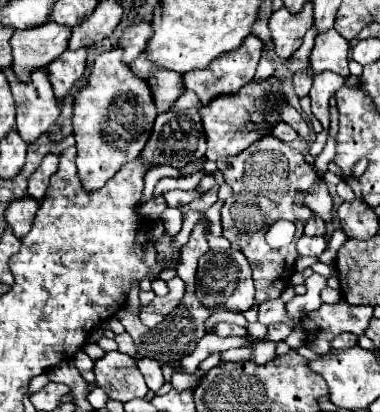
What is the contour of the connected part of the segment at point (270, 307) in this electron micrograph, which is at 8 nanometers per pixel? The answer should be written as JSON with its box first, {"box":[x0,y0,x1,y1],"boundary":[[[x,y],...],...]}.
{"box":[258,298,296,330],"boundary":[[[282,298],[268,300],[268,302],[260,304],[258,308],[260,308],[260,310],[258,310],[258,322],[266,324],[266,326],[268,326],[268,324],[274,324],[274,322],[284,322],[284,324],[288,324],[292,330],[296,328],[296,320],[286,314],[286,306],[284,306]]]}

